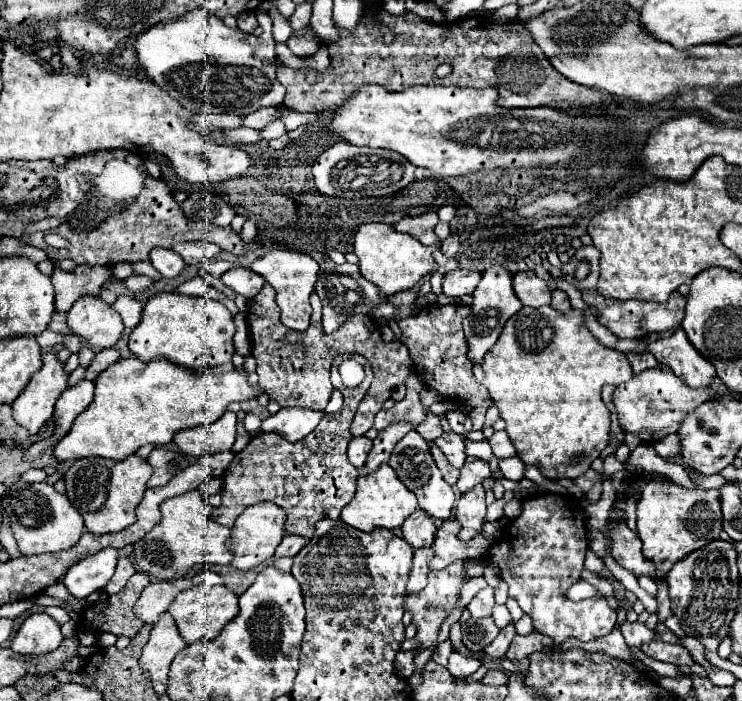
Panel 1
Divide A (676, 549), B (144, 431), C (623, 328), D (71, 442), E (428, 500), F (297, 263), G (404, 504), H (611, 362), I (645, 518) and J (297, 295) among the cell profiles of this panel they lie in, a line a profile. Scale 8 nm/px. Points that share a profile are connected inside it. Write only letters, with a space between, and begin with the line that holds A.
A I
B D
C
E
F J
G
H

